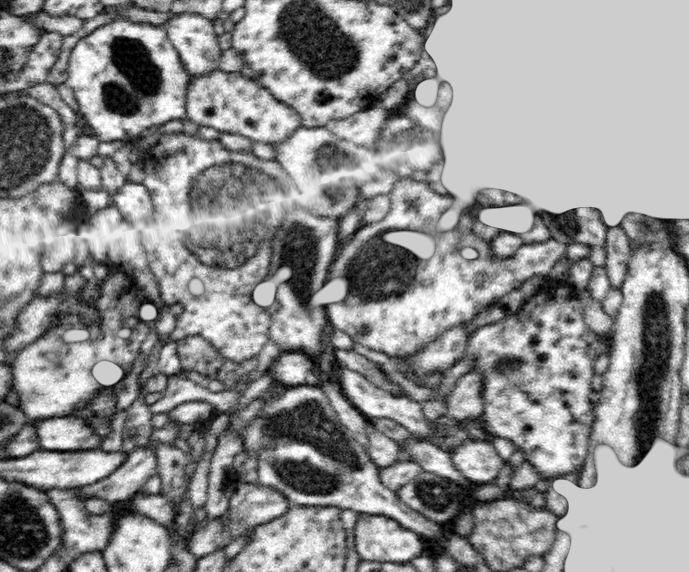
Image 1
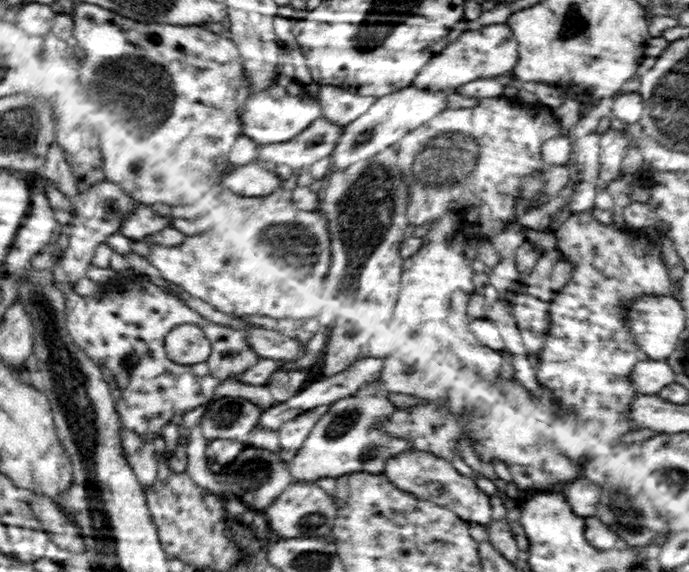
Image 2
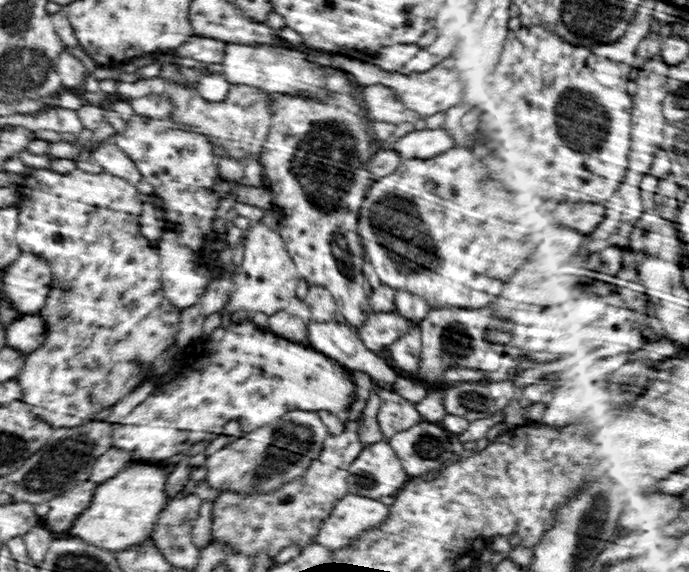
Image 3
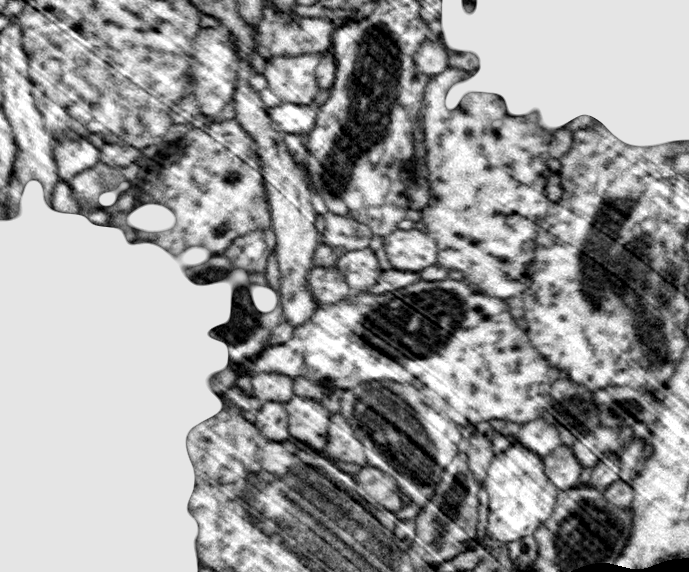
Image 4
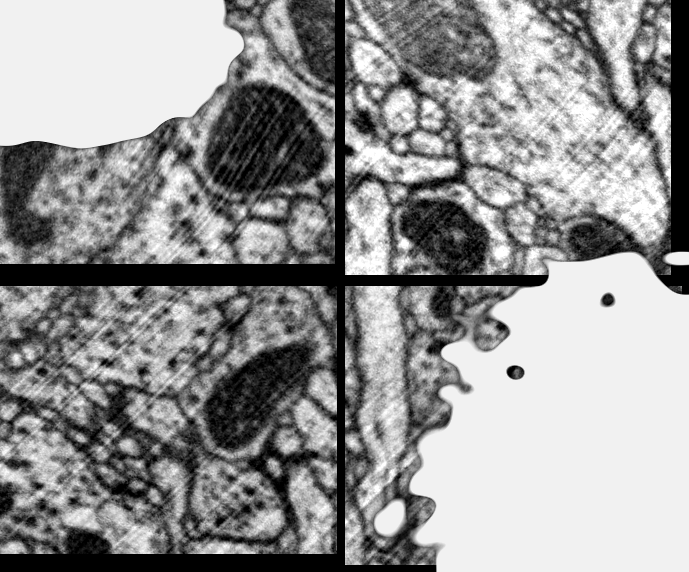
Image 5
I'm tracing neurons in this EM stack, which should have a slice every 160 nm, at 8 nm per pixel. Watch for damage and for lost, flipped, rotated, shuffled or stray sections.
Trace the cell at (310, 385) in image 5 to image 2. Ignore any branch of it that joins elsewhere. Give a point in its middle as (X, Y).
(249, 179)

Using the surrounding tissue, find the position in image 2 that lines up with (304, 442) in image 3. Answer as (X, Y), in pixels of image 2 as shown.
(391, 475)

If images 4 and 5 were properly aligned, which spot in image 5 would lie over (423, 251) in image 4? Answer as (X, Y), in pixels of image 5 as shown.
(242, 231)

